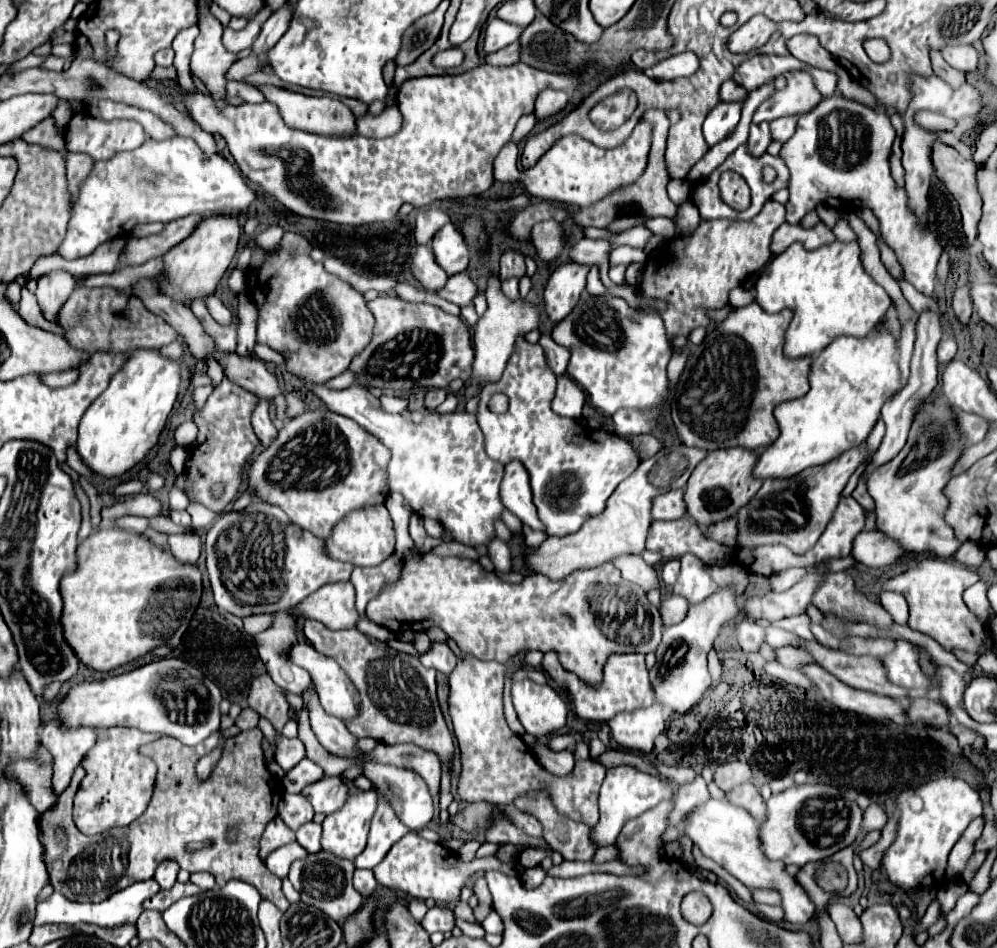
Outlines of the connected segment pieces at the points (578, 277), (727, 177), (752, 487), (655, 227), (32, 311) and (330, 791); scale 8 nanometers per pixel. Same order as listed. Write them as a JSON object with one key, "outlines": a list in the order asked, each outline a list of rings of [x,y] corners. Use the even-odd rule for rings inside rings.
{"outlines":[[[[565,263],[549,277],[543,291],[543,303],[551,323],[559,323],[577,305],[579,295],[585,291],[587,273],[587,265]]],[[[733,171],[723,173],[721,181],[719,181],[719,189],[721,189],[723,201],[729,203],[731,207],[745,209],[749,205],[749,187],[741,175],[737,175]]],[[[741,447],[719,449],[719,451],[707,453],[707,457],[695,467],[695,473],[691,473],[685,485],[683,501],[687,505],[687,515],[693,517],[697,525],[701,527],[733,517],[759,491],[761,479],[755,479],[751,475],[755,467],[755,459],[757,459],[757,453],[741,449]]],[[[653,217],[645,223],[655,235],[675,235],[675,221],[667,217]]],[[[27,282],[21,288],[21,299],[19,304],[19,315],[29,325],[39,327],[58,335],[63,334],[62,327],[49,323],[49,321],[43,317],[35,294],[31,293],[27,288]]],[[[323,777],[303,789],[303,795],[311,801],[315,813],[333,813],[345,805],[349,787],[341,777]]]]}

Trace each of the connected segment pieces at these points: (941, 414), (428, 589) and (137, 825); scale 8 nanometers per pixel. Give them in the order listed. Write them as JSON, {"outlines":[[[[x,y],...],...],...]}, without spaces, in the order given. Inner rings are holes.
{"outlines":[[[[931,397],[919,405],[919,413],[915,415],[915,421],[909,431],[907,445],[901,449],[901,453],[885,463],[879,469],[871,469],[867,475],[867,487],[869,495],[875,501],[877,511],[877,529],[887,533],[889,537],[897,539],[907,551],[911,553],[931,553],[935,557],[951,557],[959,549],[959,541],[955,539],[955,533],[949,525],[945,525],[945,511],[947,511],[947,497],[943,493],[949,479],[953,479],[953,467],[963,455],[963,441],[959,441],[959,433],[955,433],[955,421],[951,421],[953,409],[949,405],[935,403]]],[[[425,553],[421,561],[417,559],[405,561],[401,581],[383,589],[367,605],[365,613],[367,619],[391,629],[393,633],[401,633],[407,627],[413,631],[441,627],[449,635],[449,639],[453,639],[459,645],[463,653],[473,655],[477,659],[507,663],[519,651],[531,651],[531,649],[537,649],[541,653],[555,651],[559,655],[559,663],[567,671],[575,673],[587,685],[597,685],[599,681],[603,681],[603,665],[611,653],[649,653],[657,649],[663,627],[655,625],[653,613],[659,611],[655,607],[649,607],[649,601],[645,599],[647,595],[643,593],[643,589],[639,589],[629,581],[623,581],[619,569],[615,569],[613,563],[603,563],[595,569],[574,571],[561,581],[551,581],[544,575],[531,574],[521,583],[514,584],[501,581],[493,573],[487,573],[477,561],[457,559],[457,557],[437,557],[433,553]],[[637,605],[645,605],[645,619],[641,627],[637,625],[639,637],[633,637],[627,635],[627,631],[631,631],[631,627],[637,621],[633,619],[633,615],[637,613]]],[[[255,727],[239,733],[237,737],[223,737],[223,731],[219,729],[211,737],[207,737],[207,741],[195,747],[187,747],[173,737],[159,739],[161,741],[153,741],[141,747],[141,753],[149,755],[159,767],[157,785],[153,789],[149,807],[135,823],[125,827],[127,831],[109,829],[101,835],[89,837],[75,827],[71,809],[79,781],[85,775],[83,767],[75,769],[73,781],[59,797],[57,807],[40,816],[39,840],[45,849],[49,883],[55,887],[55,891],[63,893],[71,901],[99,903],[131,883],[151,879],[161,861],[173,859],[181,865],[181,869],[187,869],[189,873],[209,871],[219,887],[223,887],[231,879],[251,883],[253,887],[257,887],[263,899],[271,901],[281,911],[287,909],[289,901],[281,893],[281,879],[269,873],[265,863],[259,859],[259,839],[267,823],[277,817],[277,803],[281,801],[277,779],[263,763],[263,733]],[[215,747],[223,749],[221,759],[207,779],[199,779],[195,775],[195,763]],[[231,827],[239,829],[237,843],[227,843],[225,833]],[[56,828],[65,829],[67,843],[59,845],[55,841]],[[191,841],[199,841],[203,843],[203,847],[195,853],[187,853],[185,847]]]]}

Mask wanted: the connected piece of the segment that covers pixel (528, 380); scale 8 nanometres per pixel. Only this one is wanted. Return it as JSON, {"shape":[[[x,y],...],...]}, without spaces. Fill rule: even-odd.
{"shape":[[[519,337],[519,345],[515,345],[515,353],[509,357],[503,377],[483,387],[479,393],[477,421],[485,435],[485,451],[491,459],[499,463],[519,459],[525,465],[531,477],[531,489],[535,485],[533,503],[545,525],[545,533],[563,537],[575,533],[589,517],[599,515],[603,503],[611,497],[615,487],[637,469],[641,459],[619,435],[597,431],[581,421],[555,415],[551,411],[555,381],[555,373],[545,361],[543,347],[539,343],[531,345],[525,337]],[[491,393],[505,393],[509,397],[509,411],[505,415],[487,409]]]}

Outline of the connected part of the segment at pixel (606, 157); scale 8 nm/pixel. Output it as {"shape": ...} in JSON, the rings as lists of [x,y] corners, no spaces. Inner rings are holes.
{"shape":[[[639,121],[631,137],[615,149],[601,149],[583,137],[565,135],[539,159],[535,167],[521,175],[521,181],[525,183],[527,191],[537,199],[587,207],[607,197],[617,187],[633,183],[647,167],[649,149],[651,149],[651,127],[645,121]]]}

